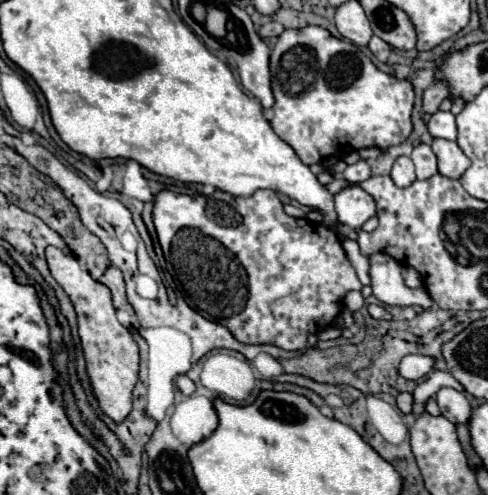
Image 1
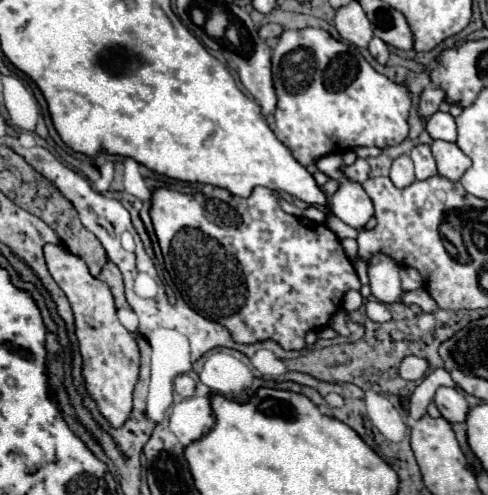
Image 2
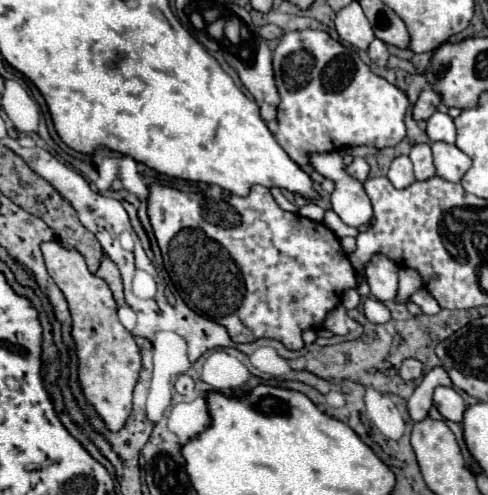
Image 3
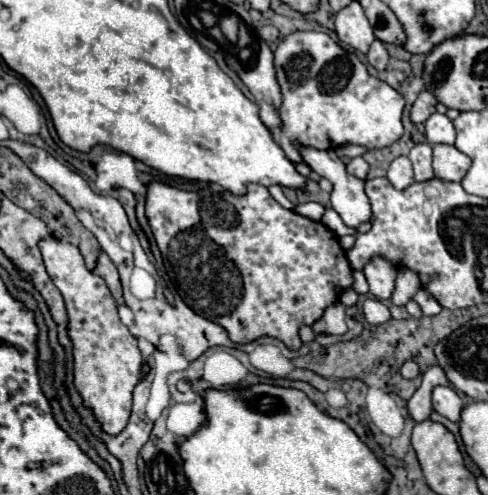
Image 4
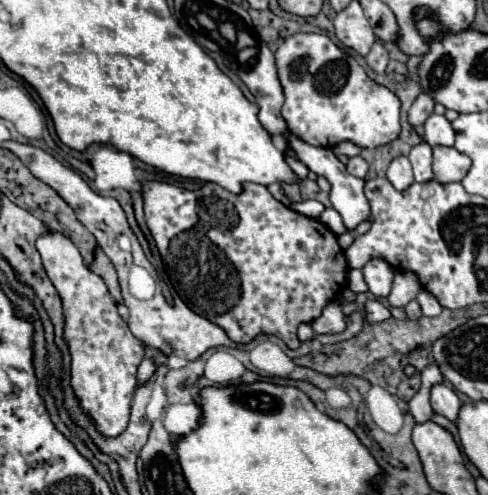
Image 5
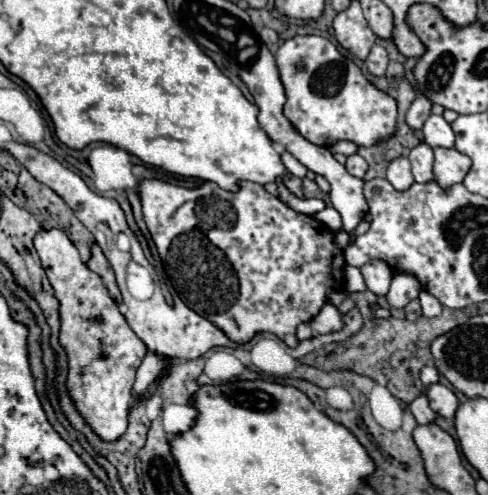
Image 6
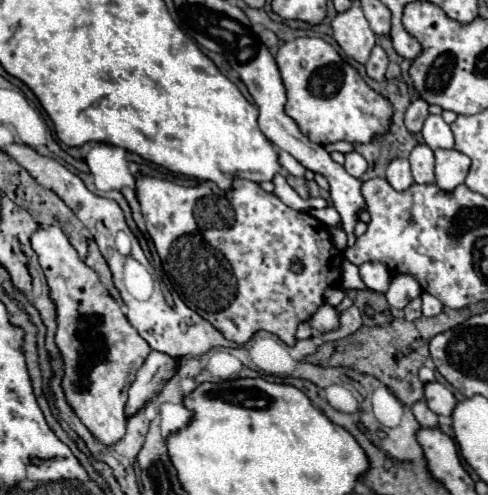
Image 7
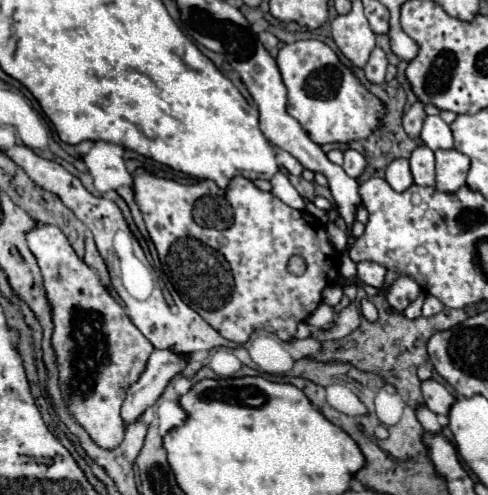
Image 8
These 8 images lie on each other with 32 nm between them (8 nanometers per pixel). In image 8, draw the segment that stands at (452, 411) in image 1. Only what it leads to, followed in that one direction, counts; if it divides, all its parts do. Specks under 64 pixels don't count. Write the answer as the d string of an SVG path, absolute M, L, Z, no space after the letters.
M426 380L426 382L422 382L422 394L424 394L424 404L434 414L448 416L452 404L454 404L454 396L448 392L446 386L442 386L436 380Z

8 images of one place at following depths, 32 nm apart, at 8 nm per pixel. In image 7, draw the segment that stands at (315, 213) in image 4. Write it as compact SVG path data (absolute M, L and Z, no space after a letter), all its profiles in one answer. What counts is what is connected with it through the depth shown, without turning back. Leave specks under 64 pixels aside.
M278 174L278 176L272 180L274 186L276 186L274 194L276 194L284 204L288 204L290 208L294 208L294 210L298 210L298 212L310 212L310 210L314 210L314 208L326 208L326 206L328 206L328 202L326 202L324 198L308 198L308 200L300 198L300 196L286 184L286 180L280 178L280 176L282 176L282 174Z

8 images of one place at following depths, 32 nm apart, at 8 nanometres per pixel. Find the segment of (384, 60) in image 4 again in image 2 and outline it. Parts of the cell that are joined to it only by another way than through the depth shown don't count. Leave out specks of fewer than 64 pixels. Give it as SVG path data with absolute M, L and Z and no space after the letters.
M372 38L372 42L370 42L370 46L368 46L368 50L370 50L370 54L380 62L380 64L386 64L386 60L388 60L388 44L386 42L382 42L380 38Z

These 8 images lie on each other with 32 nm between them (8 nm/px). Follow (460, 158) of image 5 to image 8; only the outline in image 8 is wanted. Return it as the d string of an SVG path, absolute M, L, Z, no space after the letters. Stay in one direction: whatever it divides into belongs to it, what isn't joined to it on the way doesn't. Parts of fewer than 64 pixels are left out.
M436 150L436 188L440 192L456 192L466 184L470 160L458 150Z

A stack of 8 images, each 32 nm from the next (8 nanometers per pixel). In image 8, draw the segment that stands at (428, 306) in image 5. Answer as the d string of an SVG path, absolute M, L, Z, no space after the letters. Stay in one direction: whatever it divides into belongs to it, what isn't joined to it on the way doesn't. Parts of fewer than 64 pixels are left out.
M426 296L426 300L424 300L424 306L422 306L422 314L426 316L426 318L430 318L430 316L434 316L434 314L438 314L440 310L442 310L444 306L442 306L442 302L438 300L438 298L434 298L434 296Z

